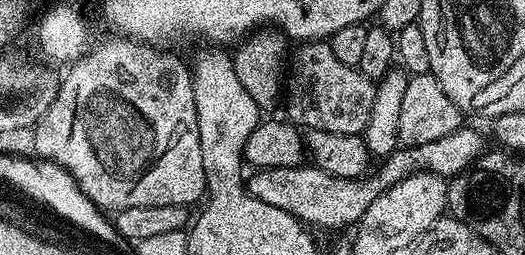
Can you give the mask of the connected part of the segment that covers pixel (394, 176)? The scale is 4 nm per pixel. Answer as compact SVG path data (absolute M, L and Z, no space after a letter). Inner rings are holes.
M461 127L455 129L450 135L444 135L442 139L436 139L434 143L398 147L391 155L379 162L380 170L377 173L369 172L363 179L330 175L326 171L317 169L315 164L305 163L294 167L257 169L247 178L246 188L248 194L254 199L262 199L262 203L270 203L270 207L282 207L282 211L292 213L299 221L303 221L305 226L317 225L320 229L344 229L347 225L352 227L359 223L362 215L366 215L370 203L374 203L374 199L378 199L378 195L382 195L390 187L394 187L394 183L402 183L402 179L418 172L437 173L439 177L445 179L457 177L459 173L465 173L471 165L475 165L476 160L482 156L485 149L484 137L478 130Z

